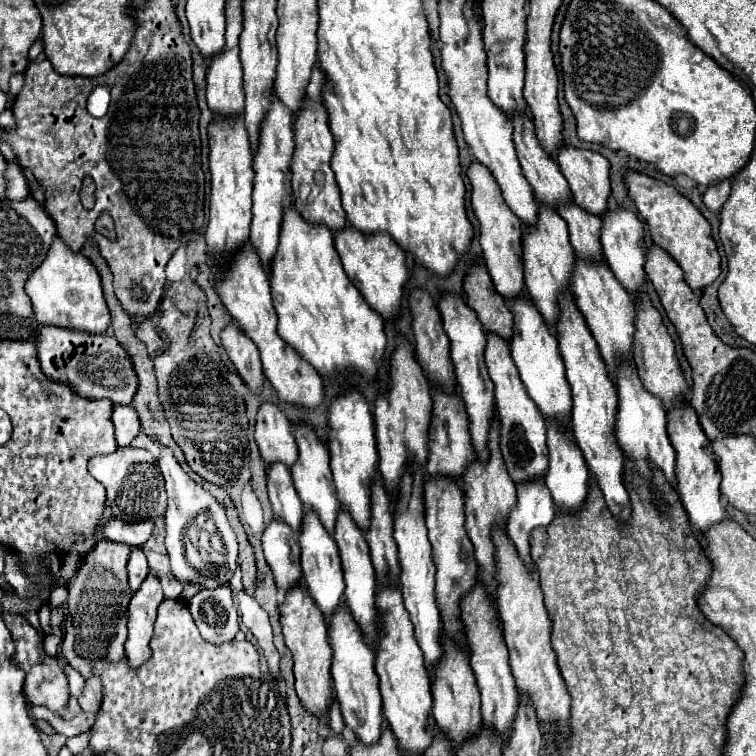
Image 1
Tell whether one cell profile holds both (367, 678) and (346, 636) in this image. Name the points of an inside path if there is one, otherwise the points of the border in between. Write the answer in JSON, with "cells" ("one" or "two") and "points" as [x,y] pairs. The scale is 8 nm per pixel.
{"cells":"one","points":[[355,657]]}

